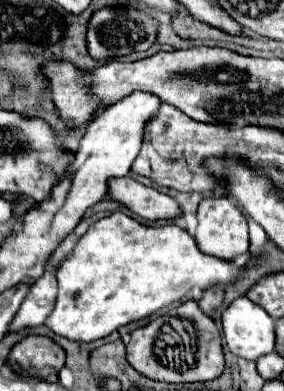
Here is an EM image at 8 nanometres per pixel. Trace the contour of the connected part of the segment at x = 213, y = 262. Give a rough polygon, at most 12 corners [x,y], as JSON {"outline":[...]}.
{"outline":[[99,218],[57,268],[45,320],[93,342],[231,284],[175,224]]}

